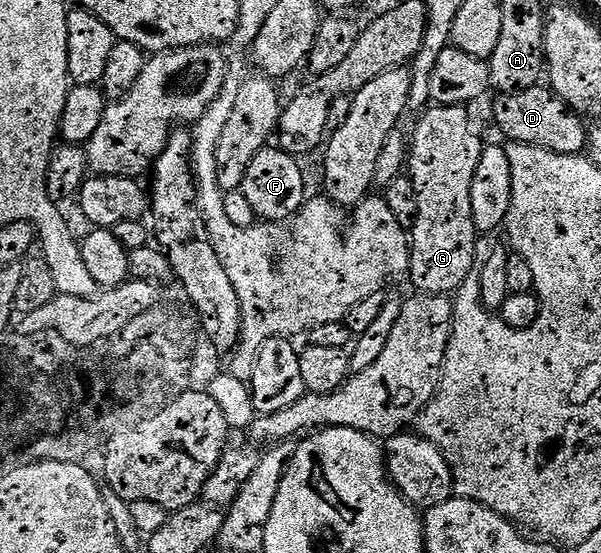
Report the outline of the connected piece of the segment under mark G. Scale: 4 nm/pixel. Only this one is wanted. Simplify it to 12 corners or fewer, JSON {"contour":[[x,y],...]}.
{"contour":[[465,107],[411,135],[407,268],[452,296],[479,263],[471,183],[483,141]]}

